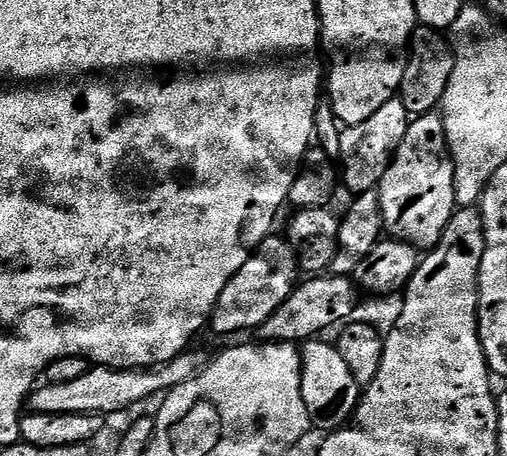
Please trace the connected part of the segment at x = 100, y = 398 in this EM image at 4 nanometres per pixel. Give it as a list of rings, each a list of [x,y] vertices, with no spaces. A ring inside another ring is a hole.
[[[186,349],[169,363],[151,369],[117,369],[103,365],[92,365],[82,377],[65,383],[49,383],[37,386],[30,396],[30,407],[38,413],[82,413],[111,417],[151,395],[173,391],[178,385],[190,381],[205,366],[203,359],[193,349]],[[160,391],[160,392],[159,392]]]

